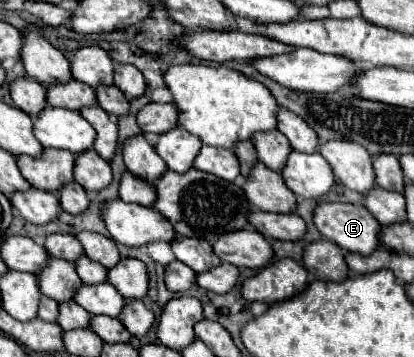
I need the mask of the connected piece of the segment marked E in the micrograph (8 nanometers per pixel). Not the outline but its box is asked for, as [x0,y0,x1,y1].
[313,202,381,254]

